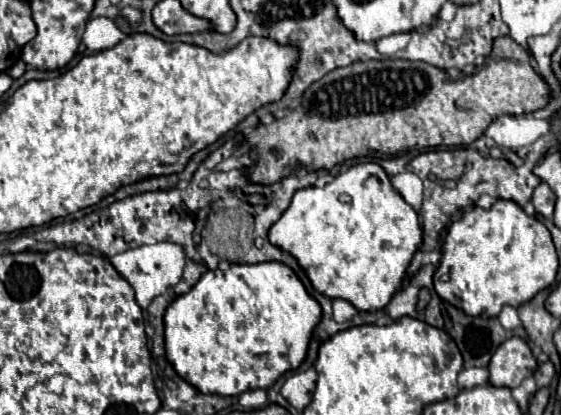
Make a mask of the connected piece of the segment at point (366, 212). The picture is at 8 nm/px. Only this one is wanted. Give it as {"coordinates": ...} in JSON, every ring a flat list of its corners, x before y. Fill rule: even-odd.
{"coordinates":[[355,164,323,188,309,186,295,192,289,208,271,226,269,240,273,246,289,252,305,270,311,286,329,296,351,302,357,310,383,310,399,288,413,254,421,248,423,232,417,212,391,186,389,176,379,164],[339,194,349,194,351,202,339,202]]}

